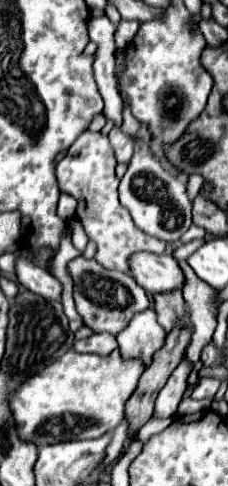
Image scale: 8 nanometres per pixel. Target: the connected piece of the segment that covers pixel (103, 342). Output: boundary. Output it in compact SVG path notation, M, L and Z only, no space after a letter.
M107 332L93 334L87 340L75 342L75 350L77 352L91 352L91 354L99 354L99 356L107 356L115 348L117 348L117 340L115 340L115 336L111 336Z

